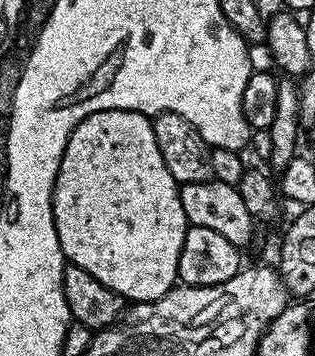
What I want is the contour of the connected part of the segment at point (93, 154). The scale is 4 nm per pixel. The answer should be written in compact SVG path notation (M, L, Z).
M125 109L98 111L86 119L82 119L82 123L78 123L74 127L74 131L66 143L66 151L62 155L62 163L58 167L58 175L52 188L52 218L58 231L60 250L63 251L65 258L71 264L82 267L82 271L90 271L90 275L94 275L94 279L98 279L98 283L110 287L129 302L153 301L166 295L166 291L170 291L177 284L182 243L186 239L190 226L182 211L180 186L177 185L174 175L170 175L169 169L166 168L166 163L162 159L162 151L158 151L158 139L154 139L154 127L145 114Z

